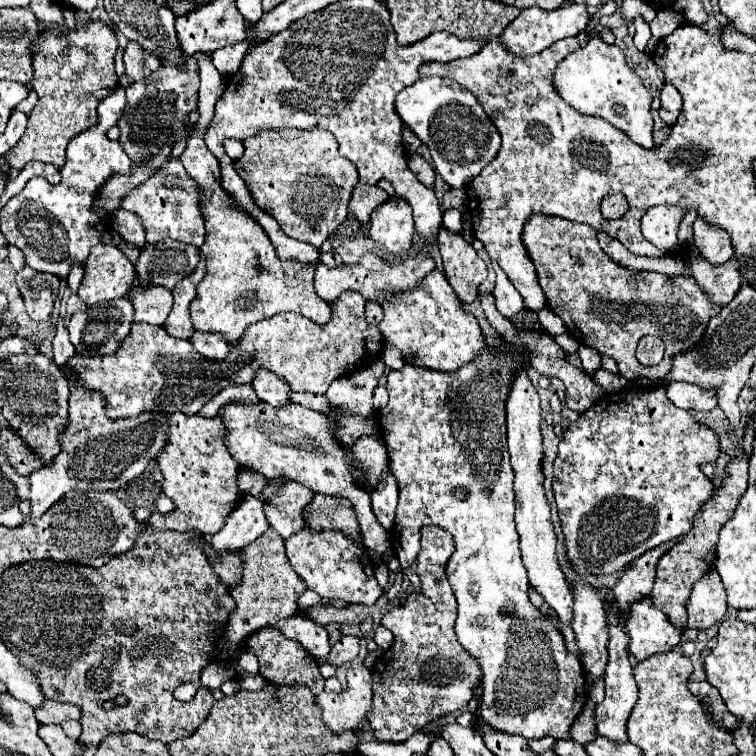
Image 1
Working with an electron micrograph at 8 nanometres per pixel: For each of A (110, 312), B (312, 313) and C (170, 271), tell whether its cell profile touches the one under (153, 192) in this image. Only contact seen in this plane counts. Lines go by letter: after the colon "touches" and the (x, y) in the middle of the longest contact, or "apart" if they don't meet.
A: apart
B: touches (200, 197)
C: touches (175, 240)

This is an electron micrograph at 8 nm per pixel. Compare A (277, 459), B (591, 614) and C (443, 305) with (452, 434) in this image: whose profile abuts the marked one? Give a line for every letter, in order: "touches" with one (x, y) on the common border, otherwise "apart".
A: touches (389, 540)
B: touches (583, 668)
C: touches (430, 368)

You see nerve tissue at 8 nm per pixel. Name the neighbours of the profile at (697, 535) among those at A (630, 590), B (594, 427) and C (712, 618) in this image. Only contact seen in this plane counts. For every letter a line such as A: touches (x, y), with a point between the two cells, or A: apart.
A: touches (657, 563)
B: touches (699, 508)
C: touches (691, 591)

